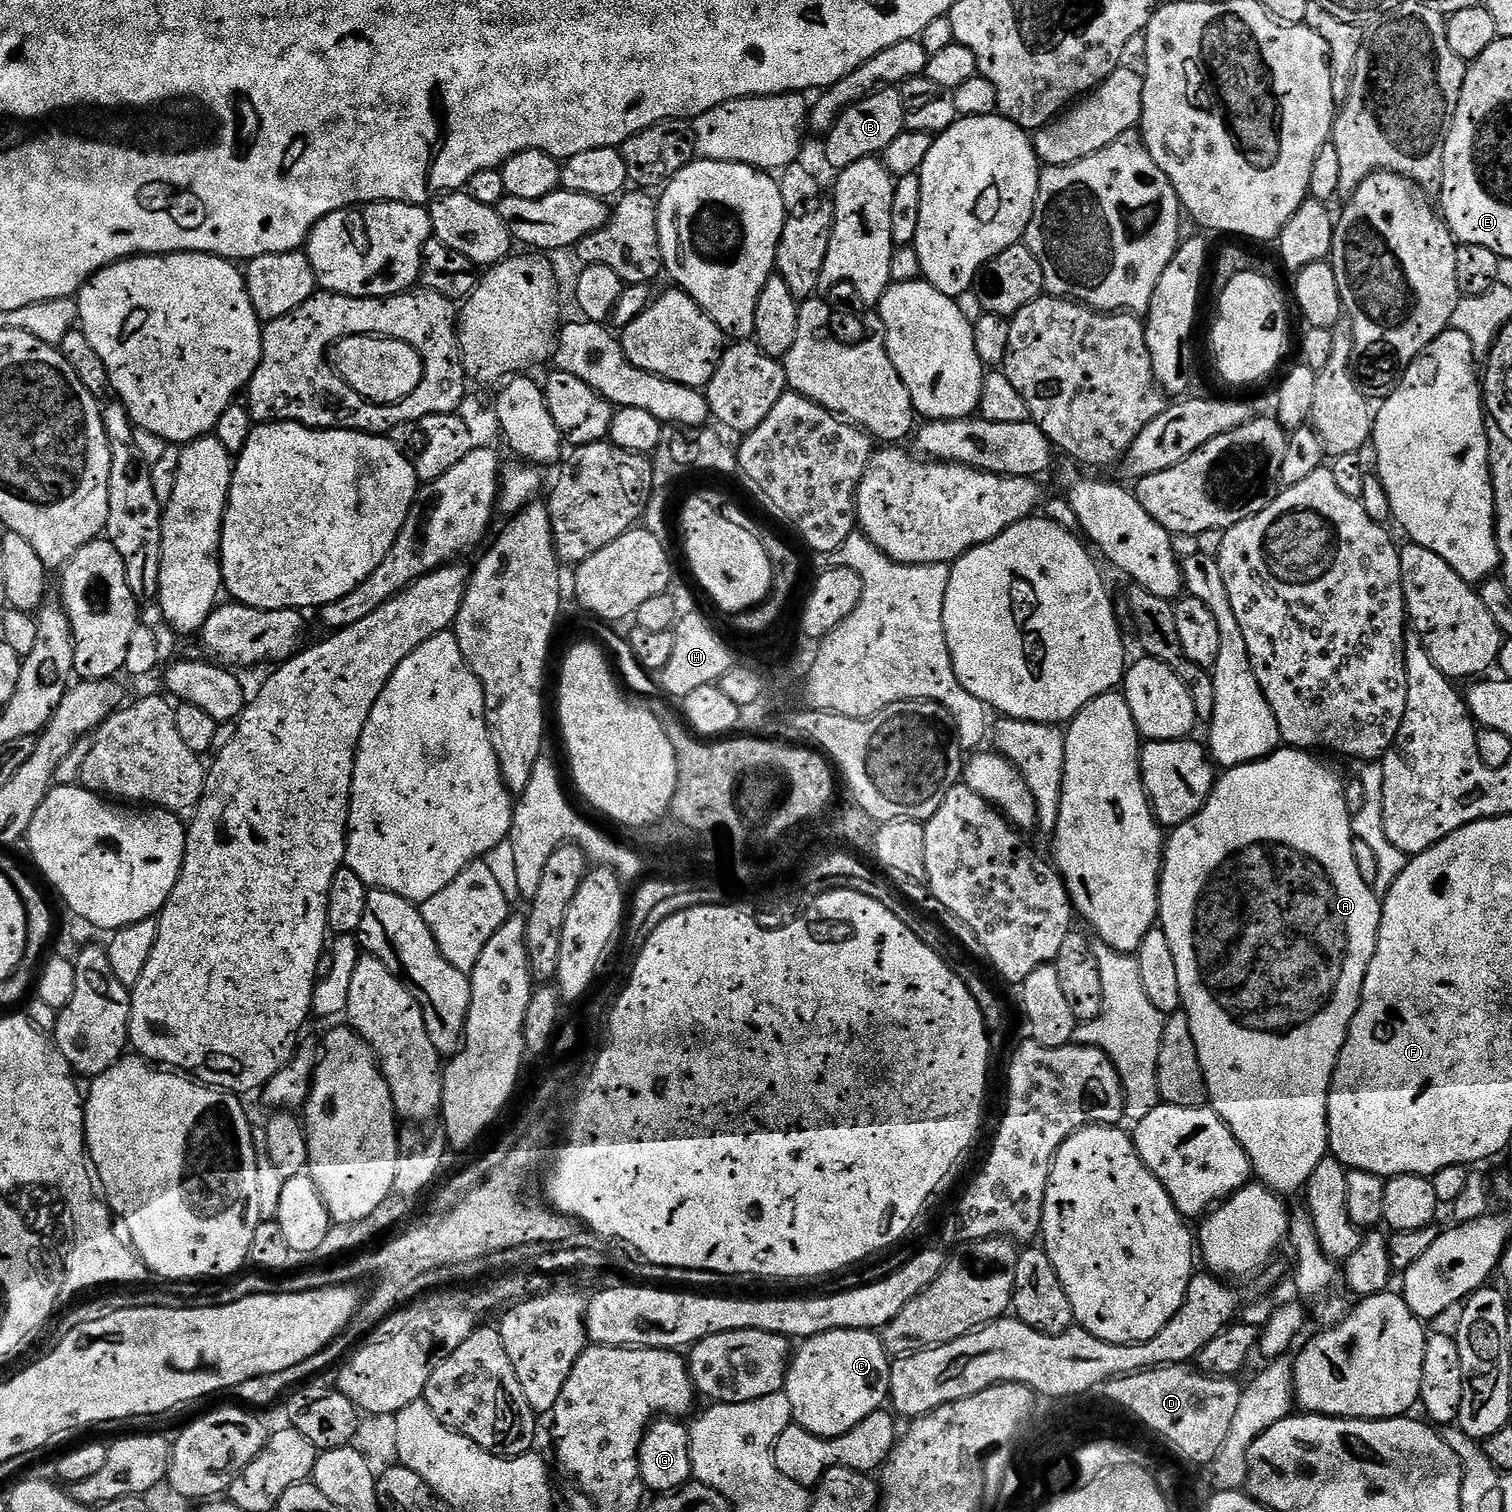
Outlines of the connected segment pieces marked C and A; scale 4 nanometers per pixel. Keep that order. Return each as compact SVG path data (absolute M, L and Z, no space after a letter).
M834 1330L826 1334L818 1334L814 1338L803 1341L803 1343L795 1349L794 1355L791 1357L788 1365L788 1377L784 1379L784 1391L787 1392L790 1398L793 1421L795 1421L799 1427L805 1428L811 1436L823 1436L826 1440L846 1434L846 1430L854 1430L854 1426L858 1426L858 1422L862 1422L862 1418L870 1418L870 1414L881 1411L881 1409L885 1407L886 1401L889 1399L888 1387L890 1386L891 1373L892 1365L890 1363L890 1354L884 1349L883 1339L881 1339L876 1332Z
M1284 746L1273 752L1271 756L1265 756L1263 760L1255 760L1252 764L1243 764L1237 768L1227 769L1217 779L1216 786L1212 789L1210 798L1204 804L1203 810L1198 814L1194 814L1194 818L1190 818L1184 824L1171 829L1164 846L1164 866L1160 869L1160 914L1158 924L1159 927L1163 928L1166 938L1170 941L1170 950L1174 950L1174 963L1178 966L1178 986L1182 990L1180 1002L1183 1012L1190 1018L1190 1030L1194 1034L1194 1042L1198 1046L1198 1058L1204 1071L1204 1081L1208 1087L1210 1106L1218 1113L1220 1120L1228 1124L1228 1128L1234 1134L1234 1138L1238 1138L1242 1150L1246 1150L1246 1154L1252 1163L1252 1171L1255 1179L1281 1198L1289 1198L1288 1196L1294 1195L1295 1192L1303 1193L1308 1187L1310 1174L1314 1174L1318 1162L1322 1162L1322 1158L1329 1155L1328 1091L1332 1085L1332 1075L1336 1069L1336 1063L1342 1054L1342 1046L1348 1037L1350 1022L1360 1005L1360 995L1362 994L1364 979L1366 978L1366 970L1374 958L1376 939L1378 938L1378 930L1380 929L1380 910L1382 907L1381 897L1372 891L1372 885L1364 881L1362 874L1358 874L1358 862L1354 862L1352 817L1349 816L1346 810L1346 798L1344 797L1345 781L1343 779L1339 780L1336 777L1334 769L1327 768L1322 761L1315 760L1312 756L1315 755L1311 751Z

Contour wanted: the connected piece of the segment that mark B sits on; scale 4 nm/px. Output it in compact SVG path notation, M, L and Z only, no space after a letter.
M884 86L875 92L869 92L867 96L848 105L840 117L836 119L836 125L826 134L828 140L824 144L824 156L833 170L849 168L854 162L862 162L871 156L879 157L898 138L898 134L905 131L904 113L906 109L899 91L892 86Z

